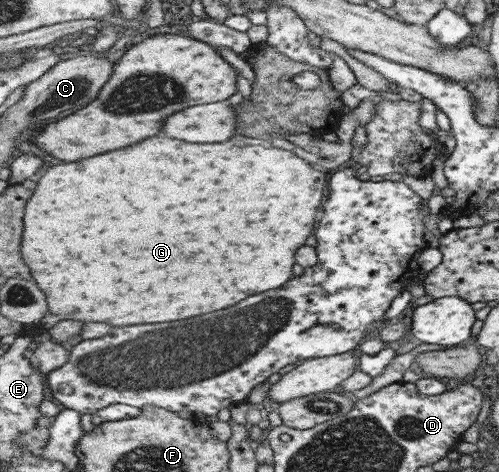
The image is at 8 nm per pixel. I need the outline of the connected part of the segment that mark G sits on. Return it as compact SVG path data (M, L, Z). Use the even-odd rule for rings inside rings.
M150 137L140 145L132 145L128 149L120 149L116 153L104 153L98 157L90 157L76 163L54 165L40 179L40 185L34 189L34 197L26 207L26 231L24 231L21 252L24 253L26 265L32 267L34 279L40 289L48 295L51 311L40 321L44 329L50 330L55 324L64 319L76 321L100 321L110 325L142 325L142 323L168 323L190 319L198 315L206 315L212 311L220 311L244 301L250 295L264 293L282 288L288 280L294 277L296 247L300 249L308 235L314 234L317 225L316 213L320 203L324 201L328 189L326 175L316 171L311 163L298 157L293 150L274 147L268 140L252 137L234 137L226 143L208 143L196 145L188 141L178 141L170 137Z

